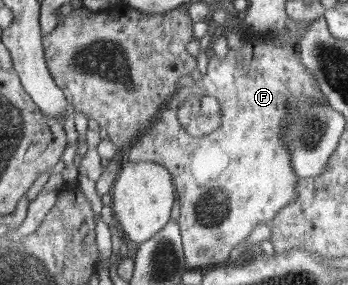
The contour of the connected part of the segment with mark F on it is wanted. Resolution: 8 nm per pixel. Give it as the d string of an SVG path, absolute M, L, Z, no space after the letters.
M243 16L236 19L231 26L240 35L240 48L229 48L223 58L212 53L211 46L207 49L208 67L202 79L214 79L214 87L206 89L210 95L216 95L222 101L224 111L224 129L232 135L226 139L188 139L188 133L180 127L180 117L176 115L177 96L160 112L159 120L140 137L129 151L130 162L156 162L171 170L177 188L180 205L179 223L183 235L185 258L190 269L216 265L228 261L230 251L238 247L244 239L254 231L256 225L271 224L281 210L298 199L299 177L292 166L292 152L282 136L282 127L288 123L288 103L296 97L306 95L308 99L324 103L326 97L320 90L320 84L312 71L302 62L300 57L300 41L302 33L310 27L307 21L289 18L289 42L280 39L280 35L269 31L252 34L241 28Z

